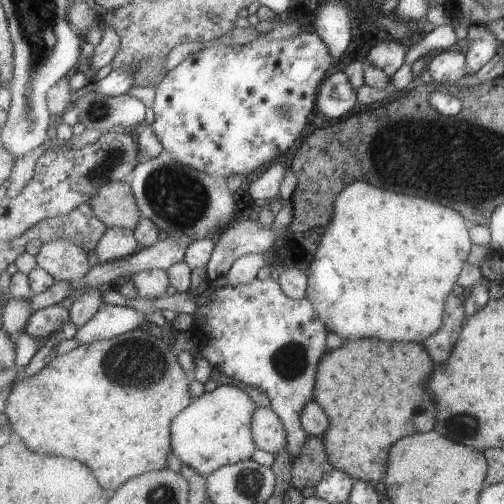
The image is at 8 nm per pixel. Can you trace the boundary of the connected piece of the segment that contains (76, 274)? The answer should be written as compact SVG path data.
M65 239L44 243L36 257L40 266L54 276L56 281L81 280L93 268L89 264L87 251Z

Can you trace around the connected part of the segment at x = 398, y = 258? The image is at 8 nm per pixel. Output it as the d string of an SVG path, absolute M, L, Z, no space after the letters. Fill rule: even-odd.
M355 182L355 186L348 186L338 194L338 198L335 200L334 220L326 226L326 232L321 238L312 264L305 268L309 277L306 297L315 303L328 330L347 341L354 341L357 338L381 338L381 340L391 340L391 342L425 342L429 336L437 334L443 326L447 298L453 292L453 288L465 268L465 262L471 254L471 248L473 248L474 240L470 235L470 227L471 223L461 212L441 206L437 202L417 198L417 196L407 196L407 194L395 194L395 192L383 190L379 186L373 186L369 182Z

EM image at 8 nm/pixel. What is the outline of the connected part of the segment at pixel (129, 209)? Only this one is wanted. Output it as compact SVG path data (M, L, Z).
M124 180L105 183L88 203L108 227L134 230L143 217L131 183Z

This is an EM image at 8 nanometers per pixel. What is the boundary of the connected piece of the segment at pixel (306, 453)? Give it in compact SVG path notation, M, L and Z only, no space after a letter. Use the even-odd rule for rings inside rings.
M310 436L302 450L302 457L293 462L293 486L299 490L315 486L335 470L326 451L323 437Z

